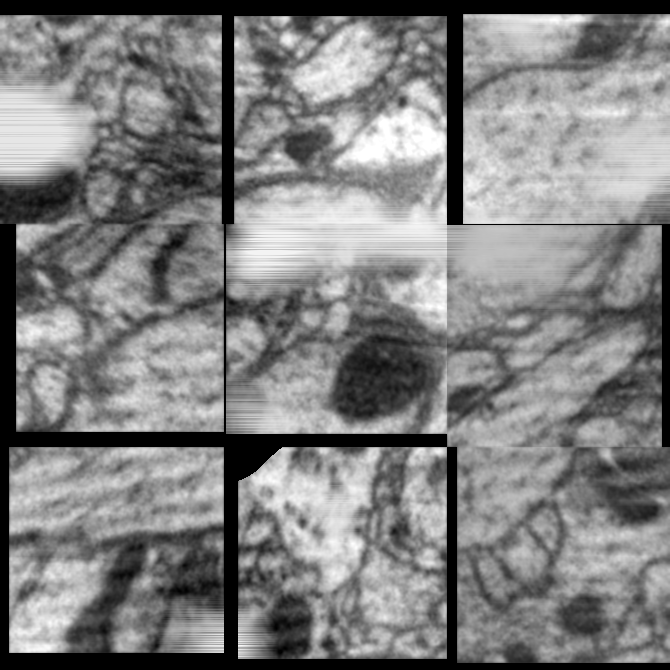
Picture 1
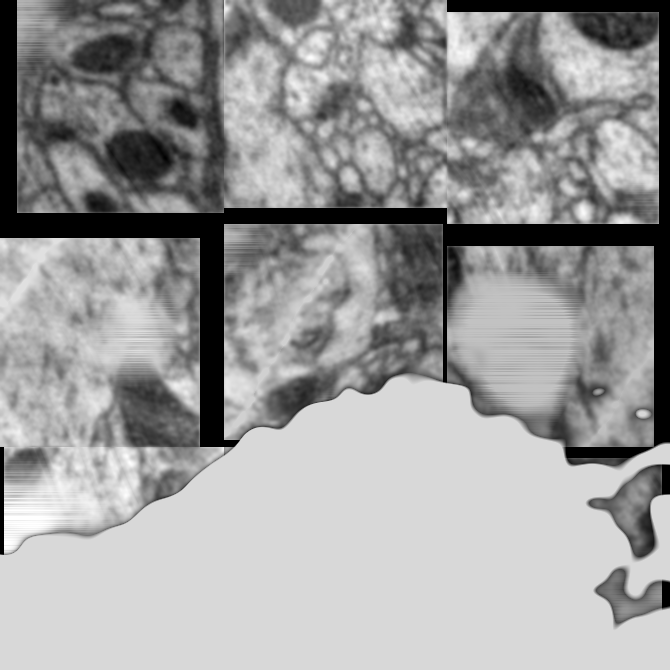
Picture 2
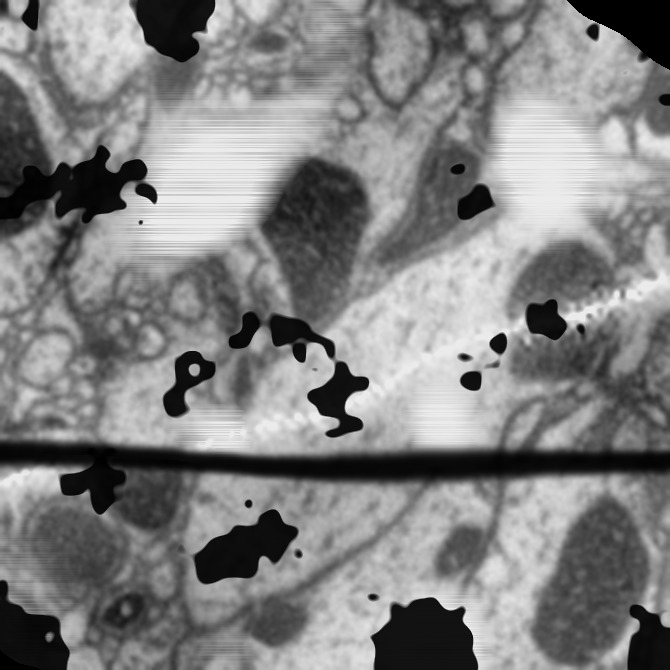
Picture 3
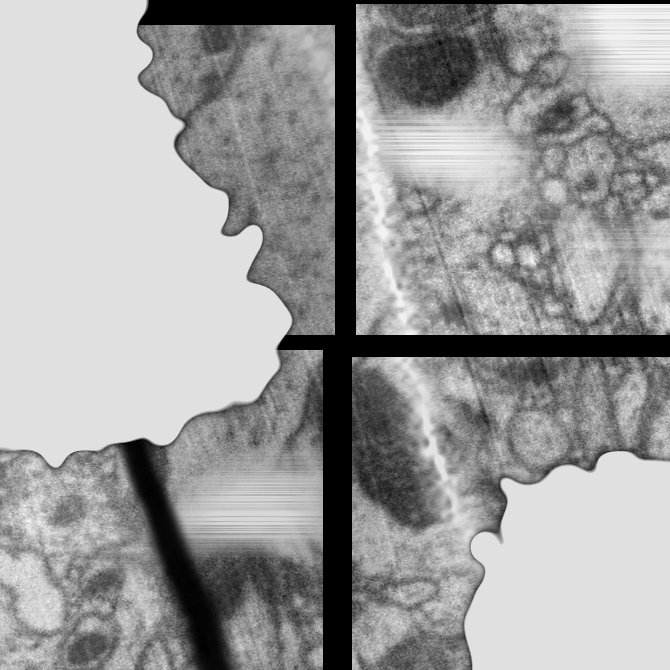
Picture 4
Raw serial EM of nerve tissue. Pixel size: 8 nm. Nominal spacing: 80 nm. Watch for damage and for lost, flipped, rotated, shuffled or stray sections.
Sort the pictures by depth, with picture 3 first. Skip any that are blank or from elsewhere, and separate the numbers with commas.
3, 2, 4, 1

